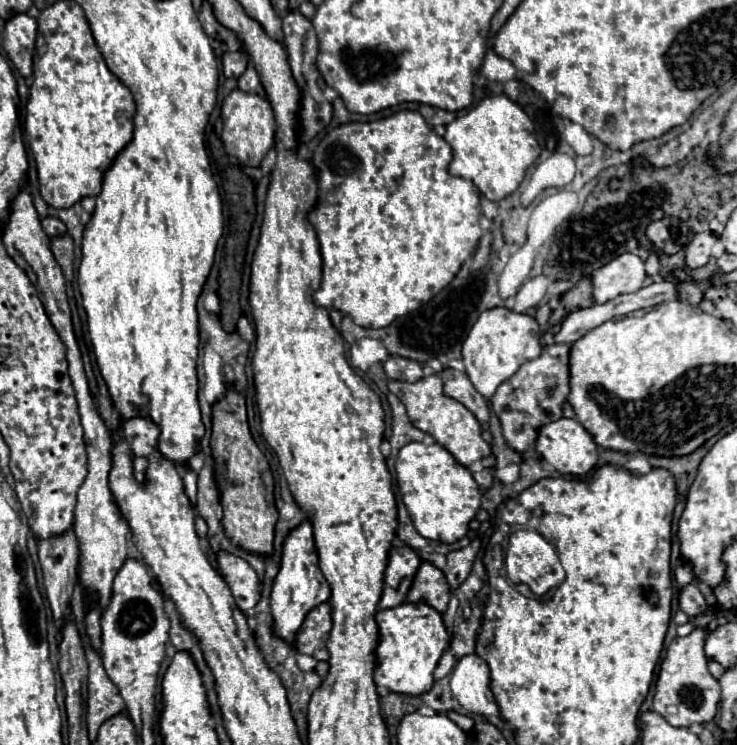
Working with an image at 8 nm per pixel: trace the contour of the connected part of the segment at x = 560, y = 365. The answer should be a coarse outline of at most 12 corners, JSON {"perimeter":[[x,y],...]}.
{"perimeter":[[552,344],[490,398],[510,448],[562,416],[570,346]]}

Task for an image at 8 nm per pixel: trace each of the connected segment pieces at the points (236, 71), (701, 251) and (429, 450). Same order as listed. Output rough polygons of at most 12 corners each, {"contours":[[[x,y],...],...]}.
{"contours":[[[226,52],[222,70],[226,78],[238,78],[248,58],[242,52]],[[696,234],[684,248],[690,270],[704,266],[716,236]],[[436,442],[402,446],[414,528],[460,540],[480,508],[472,472]]]}

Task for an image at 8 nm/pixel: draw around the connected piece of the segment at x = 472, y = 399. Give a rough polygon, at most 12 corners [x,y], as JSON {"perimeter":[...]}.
{"perimeter":[[444,368],[444,394],[464,404],[484,426],[486,422],[488,404],[474,390],[466,372]]}

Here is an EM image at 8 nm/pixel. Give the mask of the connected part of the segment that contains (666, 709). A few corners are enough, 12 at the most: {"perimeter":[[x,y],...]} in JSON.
{"perimeter":[[706,630],[676,638],[654,704],[672,726],[706,724],[720,702]]}

